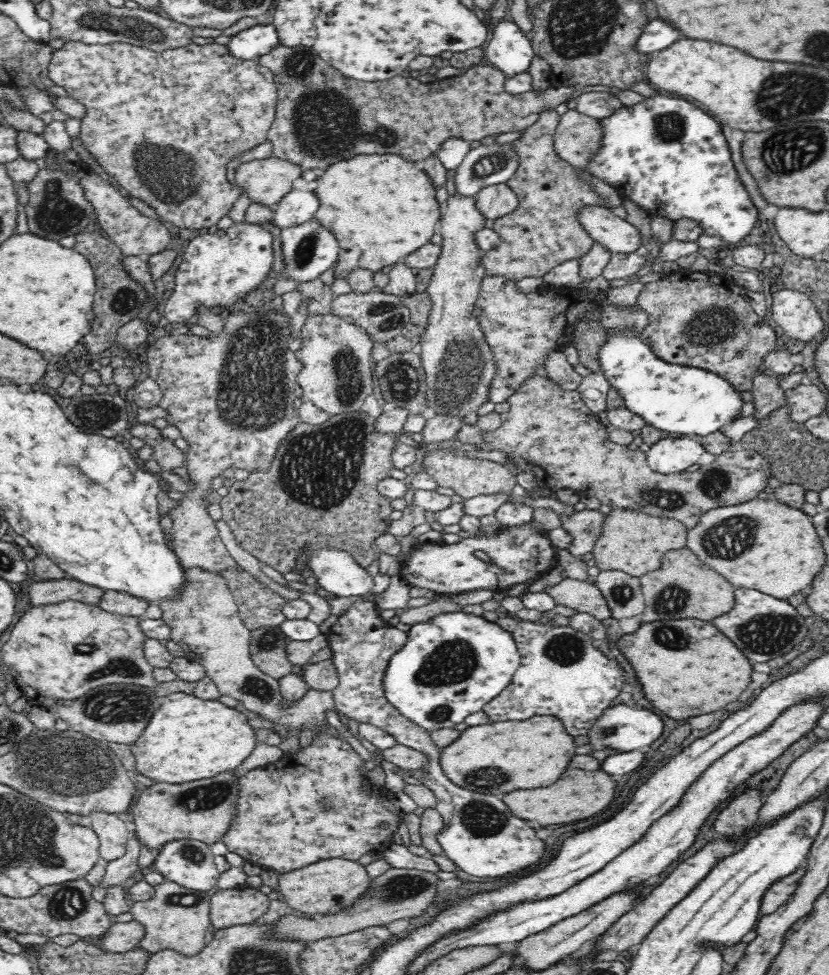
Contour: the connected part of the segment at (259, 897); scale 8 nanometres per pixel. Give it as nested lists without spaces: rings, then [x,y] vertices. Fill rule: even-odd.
[[[232,888],[211,894],[210,919],[214,928],[250,925],[268,912],[272,901],[266,889]]]

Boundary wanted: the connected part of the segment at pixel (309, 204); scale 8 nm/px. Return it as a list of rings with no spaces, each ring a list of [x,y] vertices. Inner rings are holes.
[[[290,192],[273,209],[271,225],[284,230],[299,224],[304,224],[314,218],[318,210],[318,198],[312,192]]]

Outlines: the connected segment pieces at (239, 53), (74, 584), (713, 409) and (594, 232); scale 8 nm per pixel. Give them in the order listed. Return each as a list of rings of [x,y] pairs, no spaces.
[[[260,23],[231,36],[224,46],[233,58],[255,62],[279,45],[274,25]]]
[[[54,579],[30,584],[32,607],[75,600],[84,604],[97,604],[105,593],[102,589],[76,579]]]
[[[633,326],[614,328],[612,334],[607,334],[604,344],[598,348],[598,362],[610,388],[616,389],[623,398],[623,405],[633,414],[641,416],[647,425],[668,433],[678,433],[691,437],[706,436],[736,421],[740,415],[743,402],[737,392],[724,377],[702,368],[688,365],[670,364],[650,348],[650,345],[641,336],[640,330]]]
[[[586,204],[576,212],[576,217],[594,242],[611,252],[634,253],[640,248],[638,229],[605,206]]]

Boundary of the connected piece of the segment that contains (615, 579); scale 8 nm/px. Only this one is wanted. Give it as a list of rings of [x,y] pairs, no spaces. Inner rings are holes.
[[[605,570],[600,571],[594,579],[612,618],[620,621],[644,612],[645,596],[639,577],[621,570]]]

